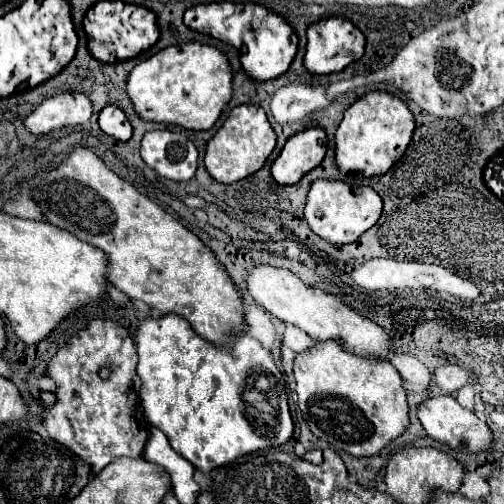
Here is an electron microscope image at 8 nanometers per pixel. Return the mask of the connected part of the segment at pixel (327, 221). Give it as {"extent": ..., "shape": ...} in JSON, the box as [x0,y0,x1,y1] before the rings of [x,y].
{"extent":[304,181,382,245],"shape":[[[314,181],[308,191],[308,203],[304,207],[304,219],[308,227],[332,245],[354,243],[364,231],[368,231],[382,215],[380,195],[364,185],[350,185],[342,181]]]}

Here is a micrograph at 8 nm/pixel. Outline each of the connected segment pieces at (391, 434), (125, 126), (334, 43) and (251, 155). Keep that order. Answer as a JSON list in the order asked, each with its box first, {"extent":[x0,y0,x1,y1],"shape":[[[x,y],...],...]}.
[{"extent":[294,341,410,457],"shape":[[[326,341],[296,355],[294,379],[302,417],[310,431],[354,457],[380,453],[382,447],[390,445],[410,425],[402,377],[388,361],[378,363],[358,357],[344,351],[340,343]]]},{"extent":[98,105,132,141],"shape":[[[106,105],[100,111],[98,125],[106,135],[110,135],[118,141],[128,141],[132,137],[132,127],[130,127],[126,115],[122,113],[122,109],[116,105]]]},{"extent":[304,17,364,75],"shape":[[[330,17],[308,27],[308,45],[304,55],[304,67],[312,75],[328,75],[342,71],[352,61],[358,61],[364,55],[364,35],[344,17]]]},{"extent":[206,105,276,183],"shape":[[[238,105],[230,111],[228,119],[216,131],[216,135],[206,145],[206,169],[220,183],[236,183],[252,173],[256,173],[274,151],[276,133],[268,123],[268,117],[262,107],[256,105]]]}]

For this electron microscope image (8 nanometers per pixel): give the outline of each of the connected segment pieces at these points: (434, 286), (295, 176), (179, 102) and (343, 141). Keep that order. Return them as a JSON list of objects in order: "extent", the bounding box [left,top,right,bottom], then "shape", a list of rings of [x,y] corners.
[{"extent":[350,259,478,299],"shape":[[[370,259],[364,265],[356,267],[350,273],[352,281],[368,291],[396,291],[396,289],[418,289],[424,287],[440,293],[450,293],[460,299],[474,299],[478,295],[478,287],[460,275],[436,265],[436,263],[420,263],[420,261],[396,261],[396,259]]]},{"extent":[272,127,326,185],"shape":[[[310,127],[292,135],[272,163],[274,181],[278,185],[298,183],[308,171],[320,165],[326,155],[326,143],[326,133],[320,127]]]},{"extent":[126,45,232,131],"shape":[[[174,45],[140,61],[128,75],[126,93],[142,121],[206,131],[218,121],[224,105],[232,97],[232,69],[228,57],[212,45]]]},{"extent":[336,91,414,177],"shape":[[[370,91],[344,113],[336,131],[336,167],[340,173],[360,173],[362,177],[384,175],[400,155],[404,155],[414,133],[414,117],[406,103],[386,91]]]}]

